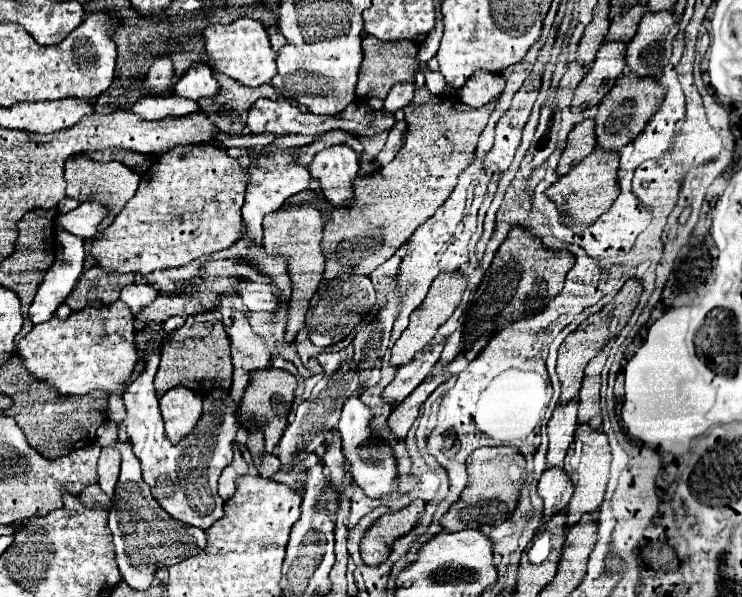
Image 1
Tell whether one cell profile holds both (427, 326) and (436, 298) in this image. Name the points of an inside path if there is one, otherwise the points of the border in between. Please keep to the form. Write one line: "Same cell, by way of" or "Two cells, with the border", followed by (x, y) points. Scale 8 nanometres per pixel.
Same cell, by way of (429, 312)

